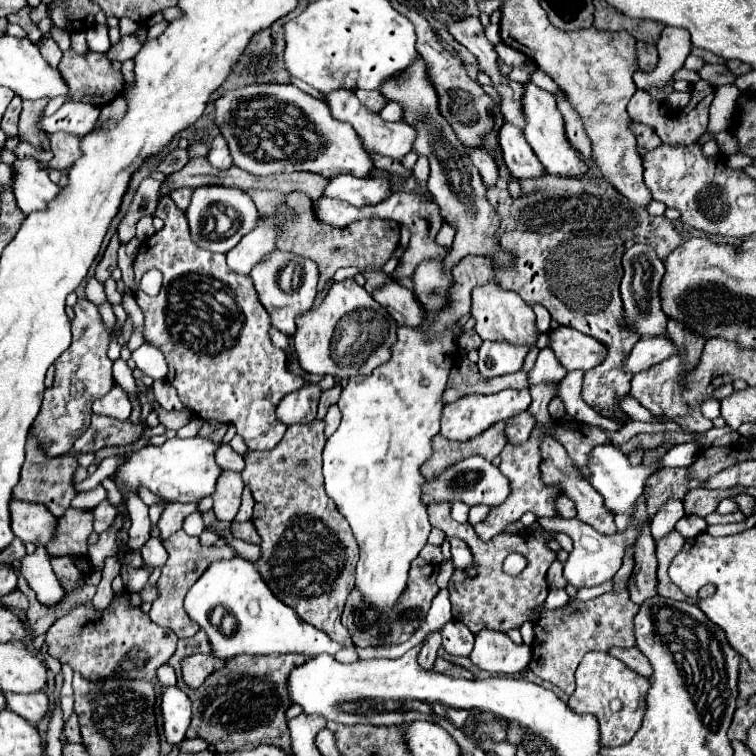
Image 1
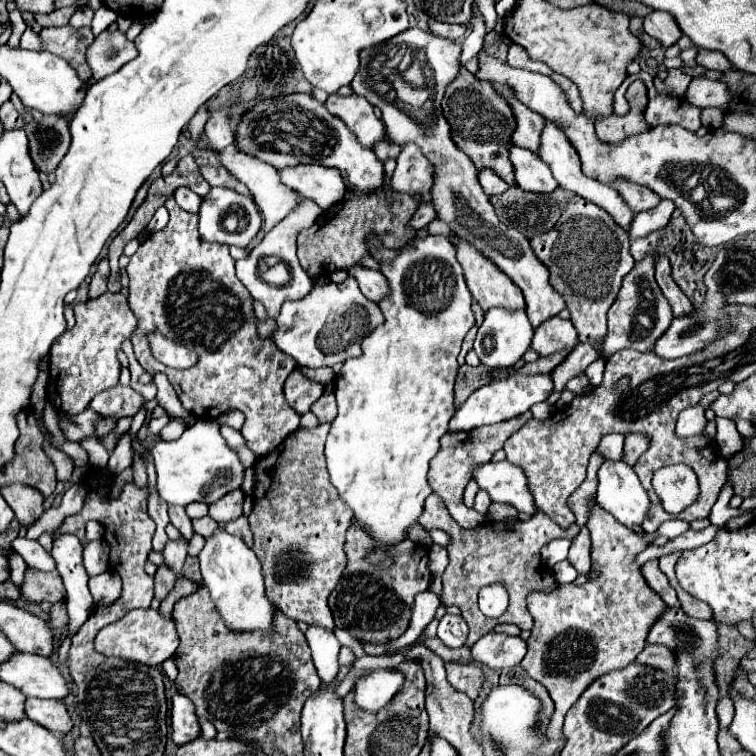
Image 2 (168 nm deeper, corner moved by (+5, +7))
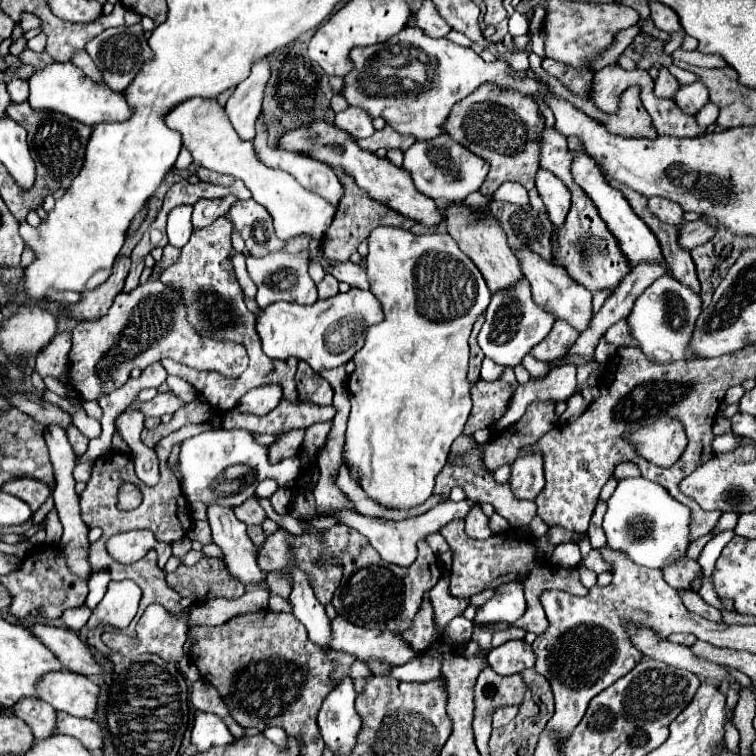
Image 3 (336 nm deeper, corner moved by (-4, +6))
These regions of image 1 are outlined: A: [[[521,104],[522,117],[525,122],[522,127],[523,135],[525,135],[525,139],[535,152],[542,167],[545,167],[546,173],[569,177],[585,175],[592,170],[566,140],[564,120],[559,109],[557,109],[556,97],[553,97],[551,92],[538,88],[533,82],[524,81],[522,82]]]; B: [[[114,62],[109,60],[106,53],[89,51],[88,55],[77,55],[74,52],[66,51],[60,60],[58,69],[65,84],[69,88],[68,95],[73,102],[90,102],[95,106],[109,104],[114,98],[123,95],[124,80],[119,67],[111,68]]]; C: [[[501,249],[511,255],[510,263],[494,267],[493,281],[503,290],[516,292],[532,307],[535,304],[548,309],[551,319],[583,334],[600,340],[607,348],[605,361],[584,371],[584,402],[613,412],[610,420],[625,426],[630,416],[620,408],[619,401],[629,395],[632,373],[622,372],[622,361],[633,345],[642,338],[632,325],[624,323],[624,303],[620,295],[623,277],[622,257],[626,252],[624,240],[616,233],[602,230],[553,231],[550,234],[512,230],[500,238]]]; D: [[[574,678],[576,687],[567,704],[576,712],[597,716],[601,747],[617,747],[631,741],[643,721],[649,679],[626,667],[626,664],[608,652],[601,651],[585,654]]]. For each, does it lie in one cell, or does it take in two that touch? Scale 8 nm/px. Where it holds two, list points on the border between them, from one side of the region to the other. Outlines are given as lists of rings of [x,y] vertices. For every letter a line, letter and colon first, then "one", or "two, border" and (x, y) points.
A: one
B: one
C: one
D: one

